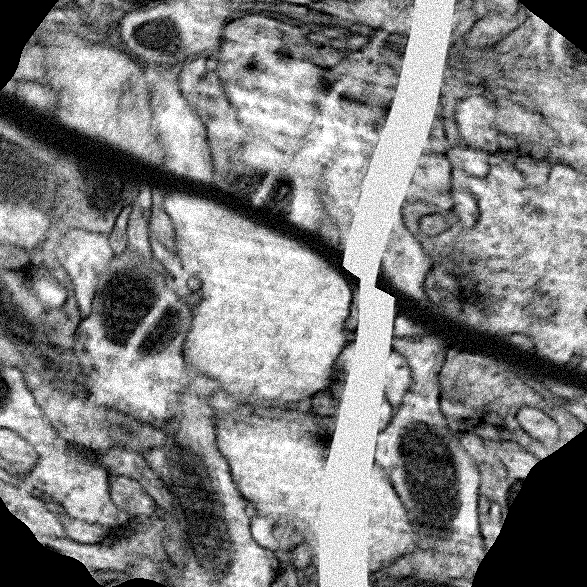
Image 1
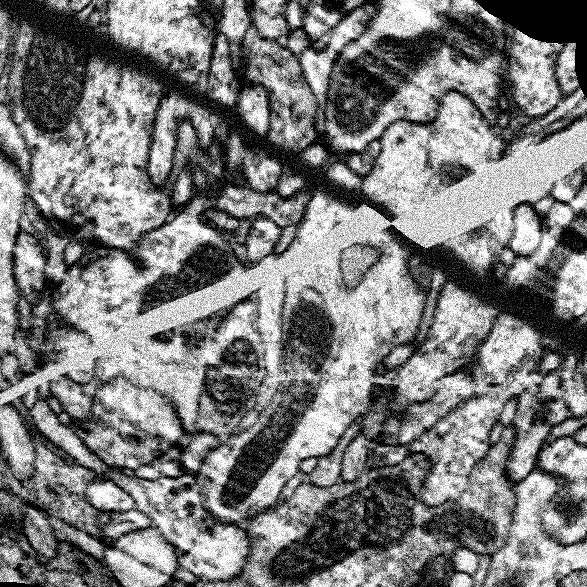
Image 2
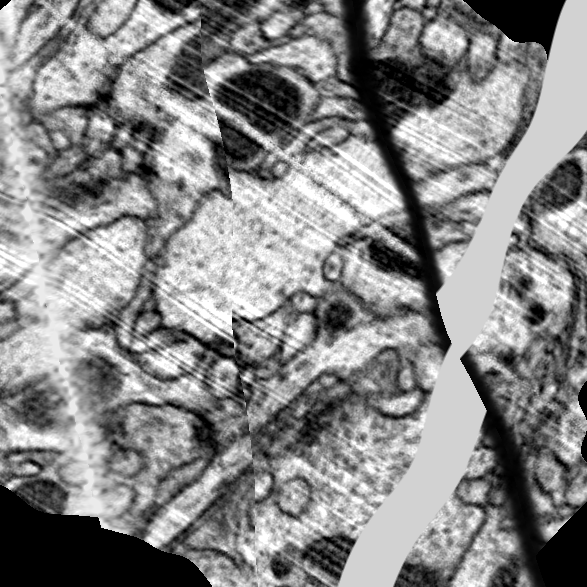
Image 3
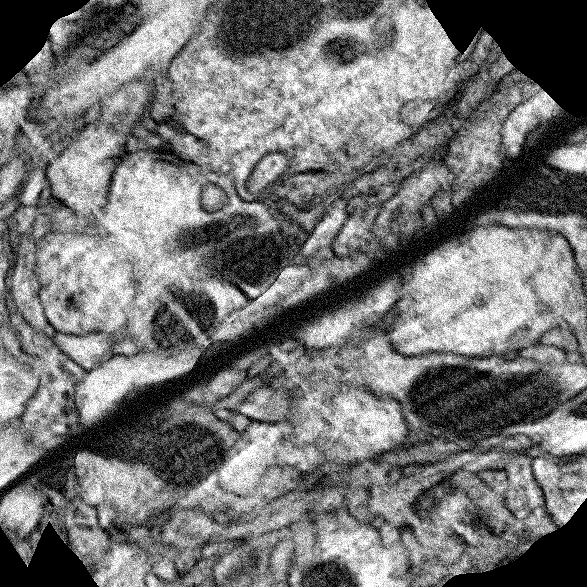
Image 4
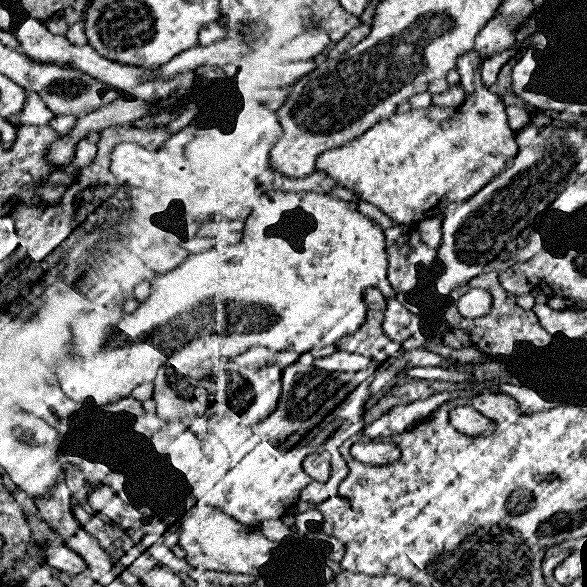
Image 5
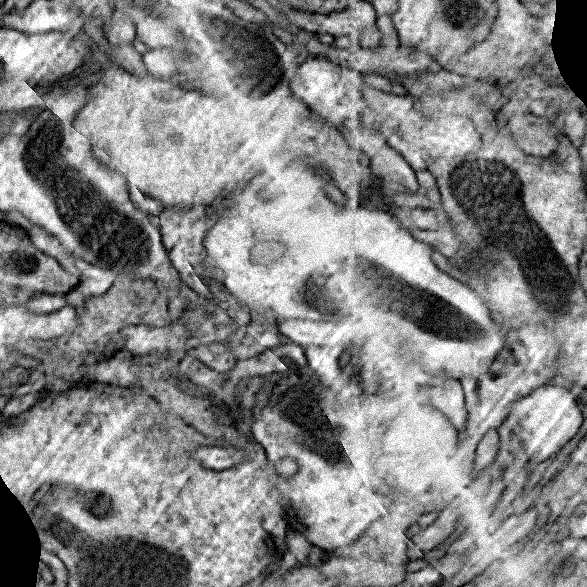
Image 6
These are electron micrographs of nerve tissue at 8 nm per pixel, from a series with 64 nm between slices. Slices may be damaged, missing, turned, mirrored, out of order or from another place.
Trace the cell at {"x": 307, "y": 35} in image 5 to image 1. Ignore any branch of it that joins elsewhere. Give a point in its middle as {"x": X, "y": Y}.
{"x": 140, "y": 504}

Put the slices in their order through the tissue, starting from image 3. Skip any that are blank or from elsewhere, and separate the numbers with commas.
3, 1, 5, 4, 6, 2

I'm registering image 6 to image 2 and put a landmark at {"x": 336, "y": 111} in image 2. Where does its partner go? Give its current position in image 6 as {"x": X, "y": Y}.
{"x": 131, "y": 259}

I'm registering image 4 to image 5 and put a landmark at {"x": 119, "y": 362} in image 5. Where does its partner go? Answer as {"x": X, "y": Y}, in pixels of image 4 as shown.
{"x": 133, "y": 385}

